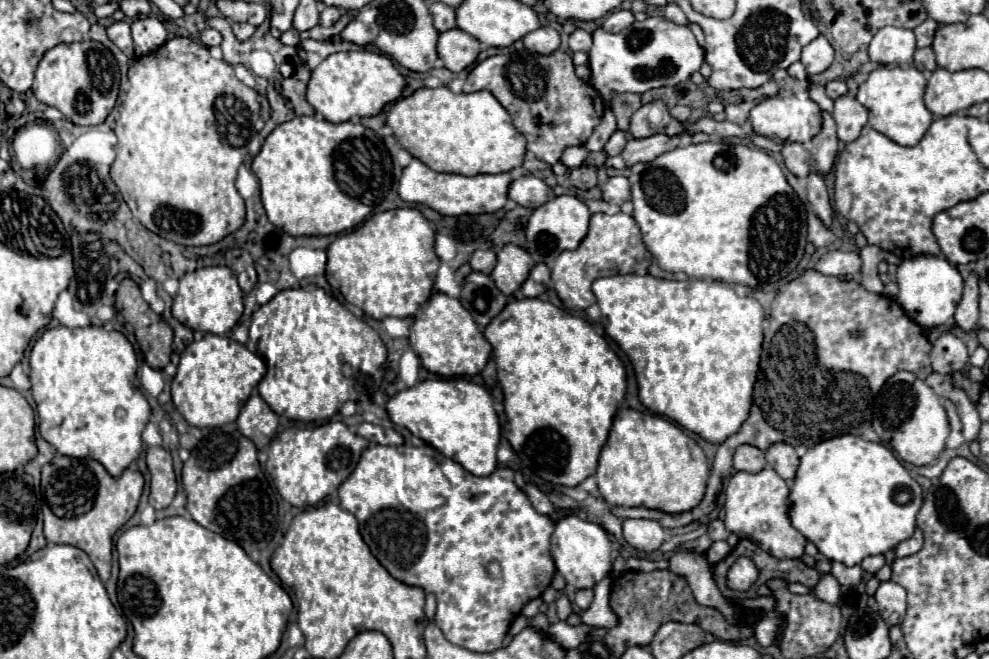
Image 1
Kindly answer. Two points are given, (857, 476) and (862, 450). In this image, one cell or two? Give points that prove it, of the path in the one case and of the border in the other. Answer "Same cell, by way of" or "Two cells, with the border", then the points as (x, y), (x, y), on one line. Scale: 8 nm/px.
Same cell, by way of (847, 460)

